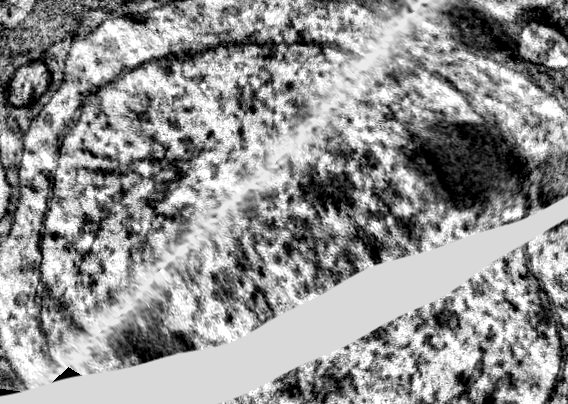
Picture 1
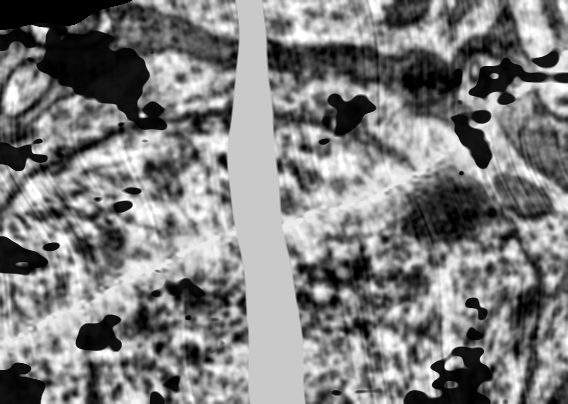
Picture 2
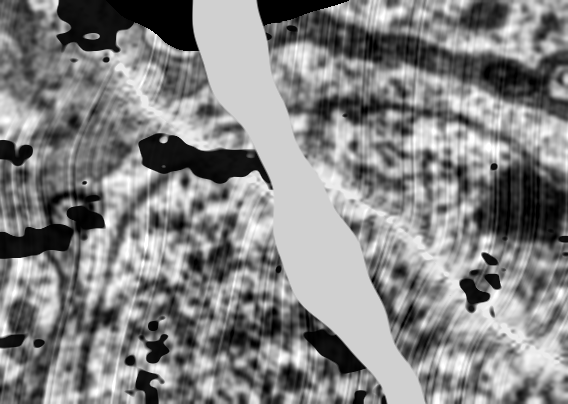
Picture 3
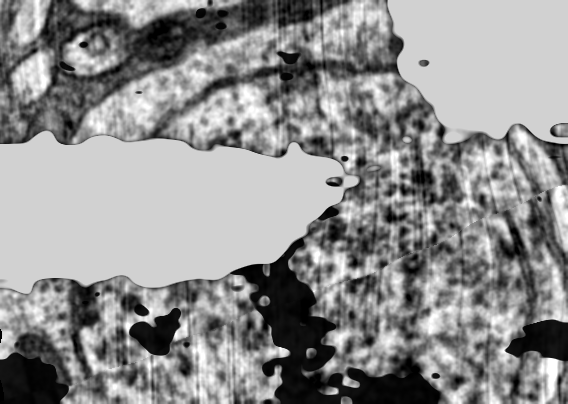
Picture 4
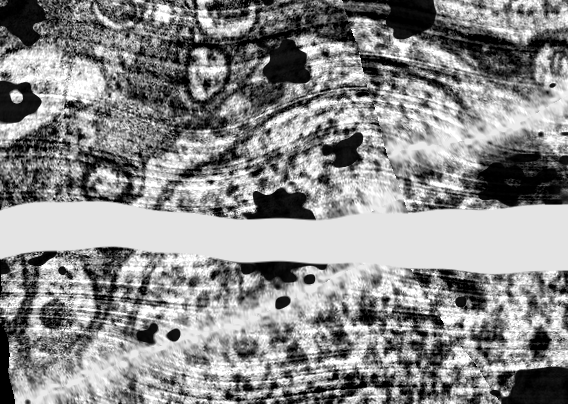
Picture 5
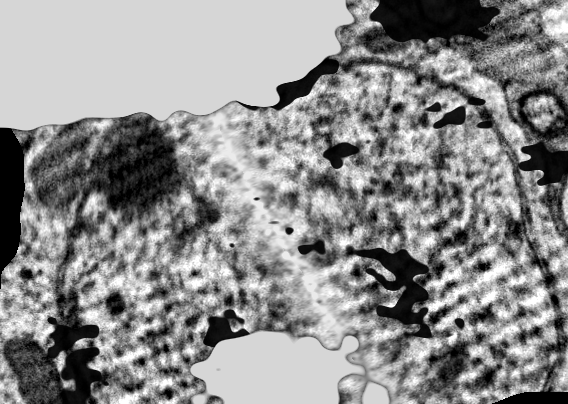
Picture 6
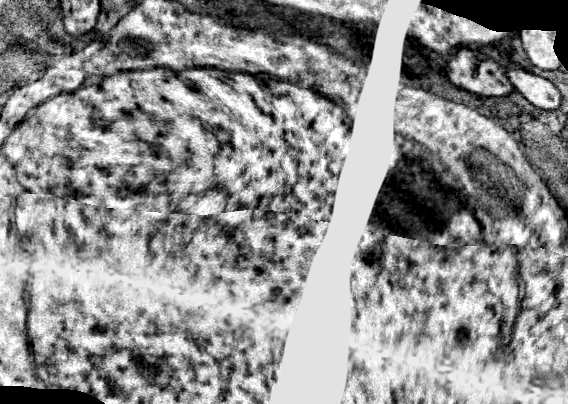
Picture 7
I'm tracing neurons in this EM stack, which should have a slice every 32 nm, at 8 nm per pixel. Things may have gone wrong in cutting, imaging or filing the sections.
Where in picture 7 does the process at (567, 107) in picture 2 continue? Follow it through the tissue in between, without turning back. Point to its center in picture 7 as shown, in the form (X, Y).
(539, 90)

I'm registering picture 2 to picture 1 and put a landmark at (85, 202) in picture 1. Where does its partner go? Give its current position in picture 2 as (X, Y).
(21, 299)

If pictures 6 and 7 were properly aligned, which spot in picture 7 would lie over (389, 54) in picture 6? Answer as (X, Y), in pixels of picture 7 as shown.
(128, 62)

